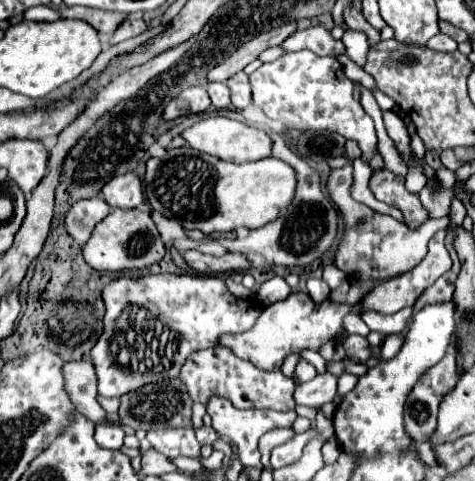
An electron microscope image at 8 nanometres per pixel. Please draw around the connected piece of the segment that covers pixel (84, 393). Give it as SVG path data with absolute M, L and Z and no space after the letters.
M69 361L63 367L65 389L71 395L77 411L95 425L111 425L105 409L97 403L97 375L91 361Z

